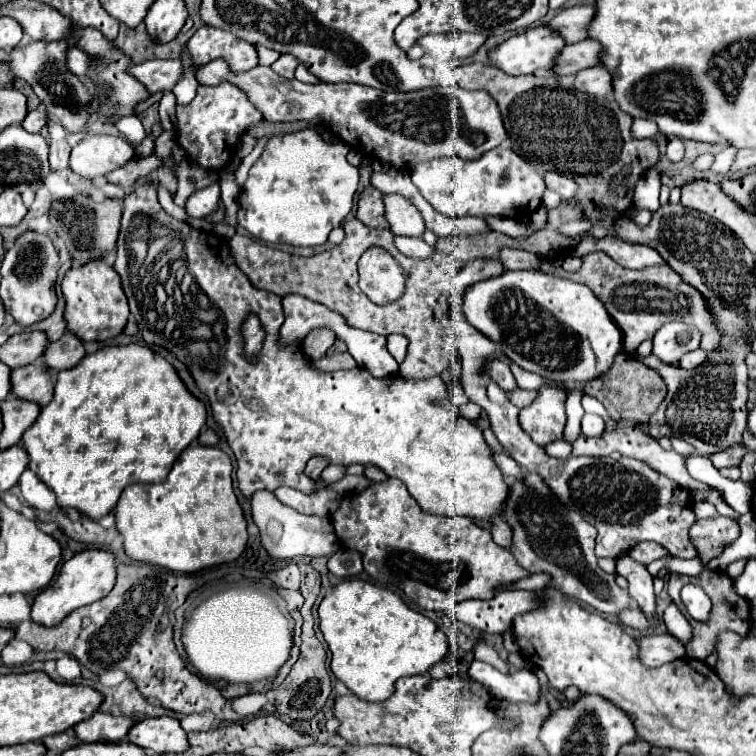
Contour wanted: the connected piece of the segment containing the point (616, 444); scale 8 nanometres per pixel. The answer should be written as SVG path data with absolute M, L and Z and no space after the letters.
M619 422L617 432L605 432L605 434L599 436L599 438L589 438L589 436L583 436L583 434L581 434L581 436L573 442L573 456L609 456L611 452L621 452L623 456L631 456L631 458L637 458L637 460L647 462L651 468L655 468L657 472L661 472L661 474L665 474L667 478L675 480L675 482L681 484L683 488L705 492L705 500L711 502L711 504L717 508L717 512L719 512L721 516L729 516L729 518L733 518L733 520L739 520L739 518L741 518L741 514L733 512L733 508L729 508L729 504L725 504L725 500L721 500L721 496L715 492L715 488L693 480L693 478L687 474L681 454L677 454L675 450L669 450L669 452L663 450L663 448L657 444L657 440L649 438L649 436L645 434L645 430L641 430L637 424Z

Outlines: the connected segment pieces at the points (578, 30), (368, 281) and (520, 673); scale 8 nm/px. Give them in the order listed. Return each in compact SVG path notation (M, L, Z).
M573 6L561 10L555 18L547 22L547 26L555 30L567 44L575 44L587 38L587 24L593 18L593 14L595 14L593 6Z
M369 248L359 260L359 288L375 304L399 300L407 280L407 272L385 248Z
M473 660L469 668L469 678L479 680L491 698L495 700L509 700L509 702L535 702L539 696L539 682L531 670L517 670L517 672L499 672L487 662Z

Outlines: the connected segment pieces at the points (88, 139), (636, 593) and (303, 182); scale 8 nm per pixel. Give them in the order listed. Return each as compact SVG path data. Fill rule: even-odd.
M87 134L71 150L71 170L85 178L105 176L121 168L133 154L133 148L121 136Z
M621 556L617 558L617 572L627 578L629 594L635 598L641 612L647 618L655 618L657 604L655 604L655 594L653 594L653 578L647 572L647 568L635 562L631 556Z
M301 130L295 134L273 136L263 154L249 170L249 178L239 194L239 224L263 242L285 242L291 246L321 246L333 228L341 226L353 208L353 198L359 186L359 170L347 162L349 146L343 142L327 144L317 130Z

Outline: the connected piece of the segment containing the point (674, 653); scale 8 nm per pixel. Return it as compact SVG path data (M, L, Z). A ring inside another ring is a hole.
M671 634L641 636L637 642L639 642L639 648L641 648L643 664L647 664L651 668L679 660L687 654L685 646L677 638L673 638Z

